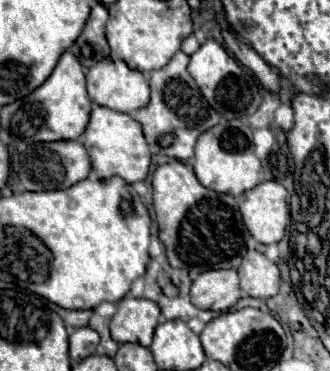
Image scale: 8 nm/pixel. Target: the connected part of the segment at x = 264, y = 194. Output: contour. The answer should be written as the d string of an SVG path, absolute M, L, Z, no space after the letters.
M264 181L242 195L240 213L244 225L258 243L278 243L290 223L286 189L276 181Z

